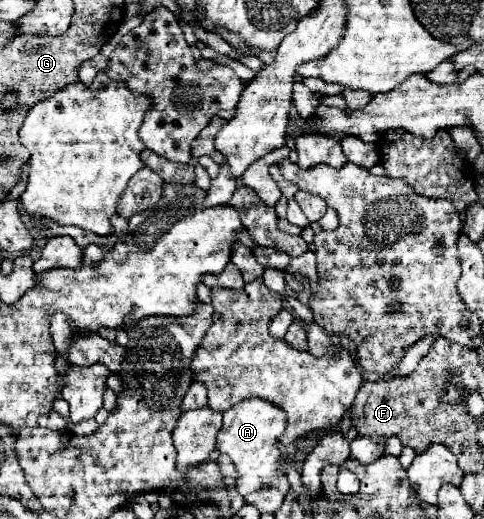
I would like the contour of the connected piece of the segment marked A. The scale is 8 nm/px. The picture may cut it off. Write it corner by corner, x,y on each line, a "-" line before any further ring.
245,399
223,413
223,427
219,431
217,447
221,453
227,453
237,467
237,491
249,495
263,487
275,487
286,495
290,489
287,476
281,473
281,451
277,447
279,437
287,427
287,415
281,407
267,403
265,399

